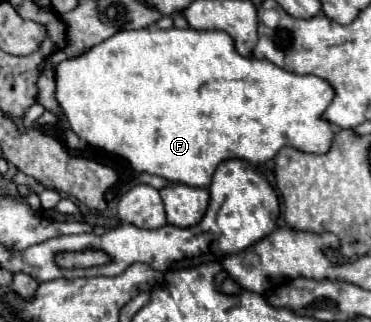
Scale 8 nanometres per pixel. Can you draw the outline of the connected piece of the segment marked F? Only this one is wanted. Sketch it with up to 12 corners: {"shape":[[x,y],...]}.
{"shape":[[121,30],[57,66],[73,132],[205,188],[327,154],[335,90],[219,30]]}

